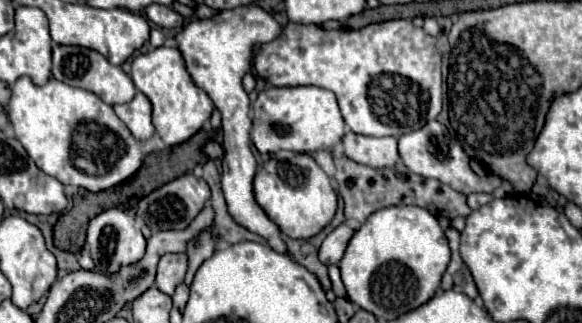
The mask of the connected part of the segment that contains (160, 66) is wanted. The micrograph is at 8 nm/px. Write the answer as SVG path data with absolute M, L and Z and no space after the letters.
M160 46L132 60L132 82L152 102L152 124L168 146L176 146L194 136L214 110L210 96L190 78L182 52L178 48Z

